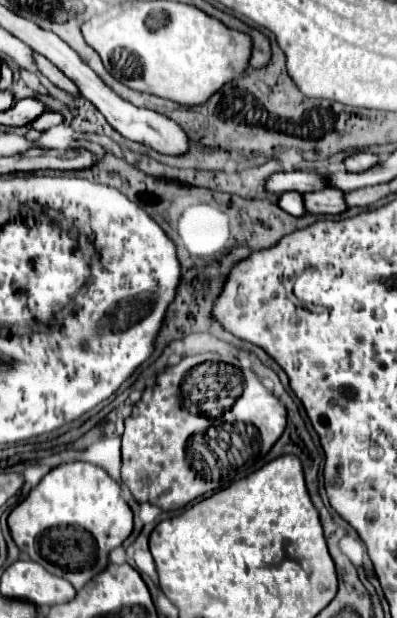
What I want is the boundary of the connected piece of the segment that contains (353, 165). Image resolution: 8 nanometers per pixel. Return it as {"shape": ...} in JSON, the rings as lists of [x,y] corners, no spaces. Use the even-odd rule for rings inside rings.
{"shape":[[[359,152],[359,154],[353,154],[345,160],[345,166],[349,172],[365,172],[369,168],[373,168],[375,164],[379,162],[379,156],[377,154],[371,154],[371,152]]]}

